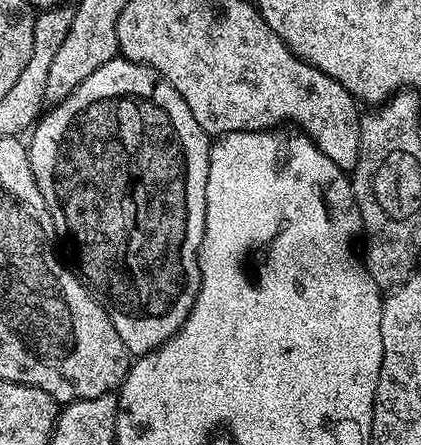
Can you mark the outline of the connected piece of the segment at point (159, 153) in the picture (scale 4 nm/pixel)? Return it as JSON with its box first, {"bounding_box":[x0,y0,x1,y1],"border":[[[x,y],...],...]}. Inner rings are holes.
{"bounding_box":[27,57,211,357],"border":[[[116,57],[101,65],[97,73],[89,73],[89,77],[85,77],[85,81],[81,81],[81,85],[77,85],[77,89],[73,89],[69,97],[65,97],[65,101],[54,104],[34,124],[30,135],[31,143],[29,139],[27,155],[31,159],[37,189],[41,189],[41,197],[45,197],[49,213],[55,216],[56,236],[75,258],[73,267],[83,280],[83,286],[107,310],[109,321],[113,321],[113,329],[117,329],[117,337],[121,337],[128,353],[138,357],[156,351],[163,342],[172,339],[179,332],[179,327],[189,317],[199,292],[199,246],[205,229],[205,181],[209,173],[211,152],[209,137],[203,132],[201,125],[197,125],[193,113],[189,113],[189,105],[185,105],[181,93],[177,93],[177,89],[173,89],[169,81],[162,79],[153,68],[122,57]]]}

